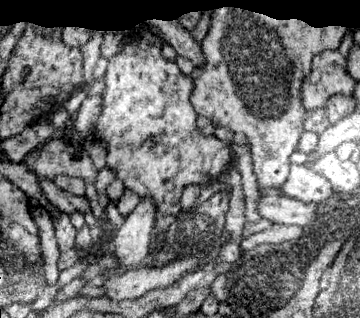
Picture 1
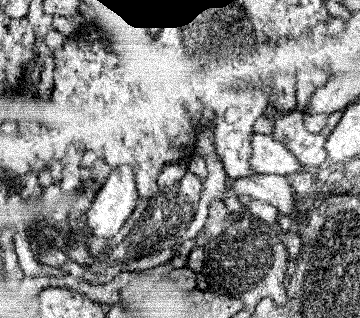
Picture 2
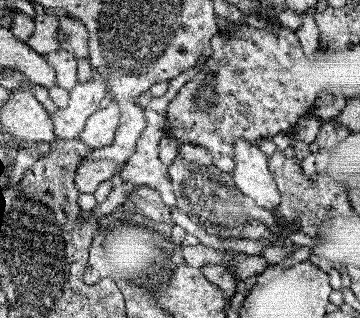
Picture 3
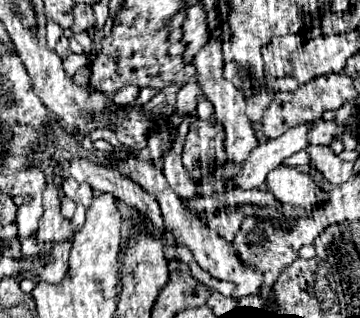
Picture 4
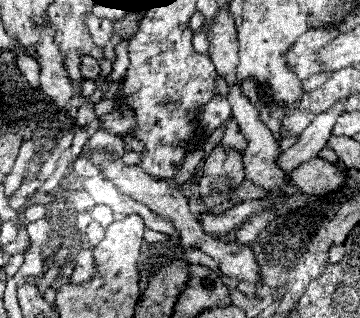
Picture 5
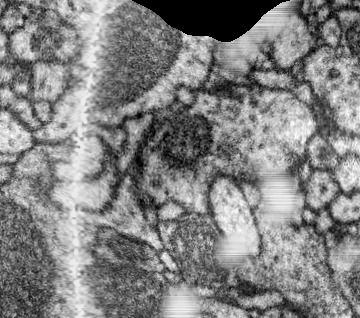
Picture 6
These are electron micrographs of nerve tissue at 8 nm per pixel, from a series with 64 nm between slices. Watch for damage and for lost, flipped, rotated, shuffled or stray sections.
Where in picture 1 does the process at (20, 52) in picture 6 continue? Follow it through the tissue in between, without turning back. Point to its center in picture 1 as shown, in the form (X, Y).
(329, 74)

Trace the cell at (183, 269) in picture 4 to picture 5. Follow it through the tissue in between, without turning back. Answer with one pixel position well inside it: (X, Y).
(207, 291)

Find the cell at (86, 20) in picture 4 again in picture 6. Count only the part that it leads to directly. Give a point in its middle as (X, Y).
(329, 31)

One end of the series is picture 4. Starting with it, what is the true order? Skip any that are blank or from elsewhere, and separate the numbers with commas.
4, 5, 1, 2, 3, 6

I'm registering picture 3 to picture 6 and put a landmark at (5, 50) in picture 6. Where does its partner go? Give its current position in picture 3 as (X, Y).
(17, 49)

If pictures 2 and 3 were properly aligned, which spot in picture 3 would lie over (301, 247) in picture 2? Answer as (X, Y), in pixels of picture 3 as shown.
(68, 223)

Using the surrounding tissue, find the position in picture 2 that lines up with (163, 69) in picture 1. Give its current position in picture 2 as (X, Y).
(116, 61)

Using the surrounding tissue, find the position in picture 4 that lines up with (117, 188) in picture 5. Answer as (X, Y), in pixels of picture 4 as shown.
(90, 165)

